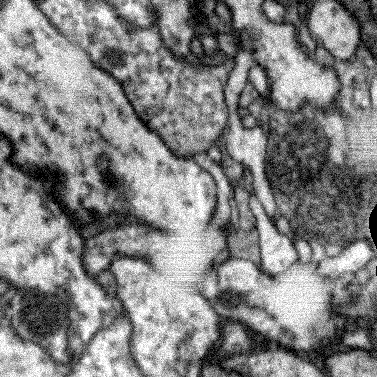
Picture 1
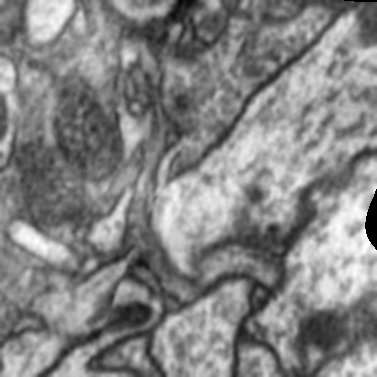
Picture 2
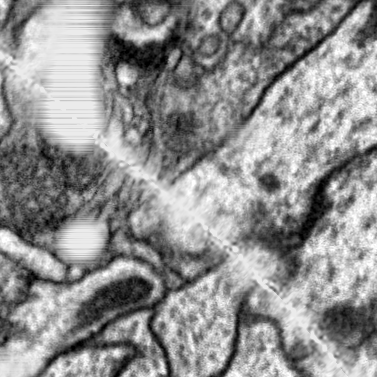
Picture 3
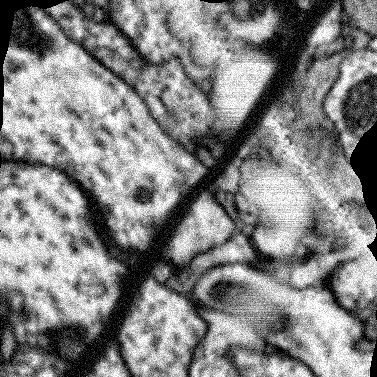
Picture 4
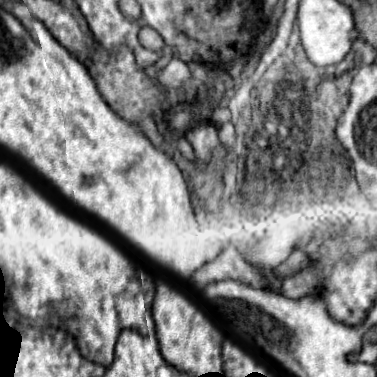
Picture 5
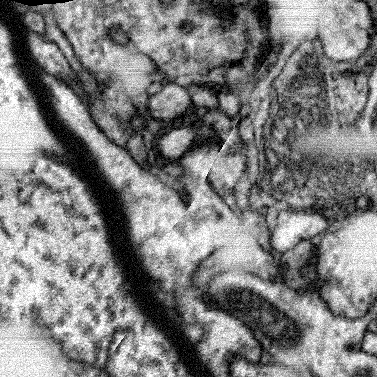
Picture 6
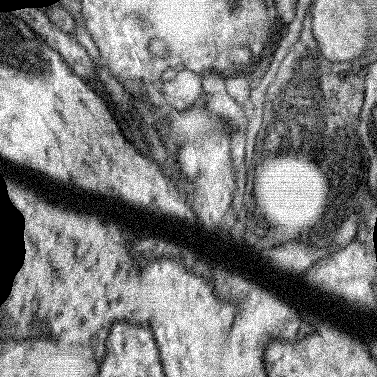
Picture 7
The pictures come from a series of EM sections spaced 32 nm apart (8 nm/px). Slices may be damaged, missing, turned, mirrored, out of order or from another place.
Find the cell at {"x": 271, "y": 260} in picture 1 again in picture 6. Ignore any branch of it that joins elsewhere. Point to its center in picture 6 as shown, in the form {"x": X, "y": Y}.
{"x": 292, "y": 228}

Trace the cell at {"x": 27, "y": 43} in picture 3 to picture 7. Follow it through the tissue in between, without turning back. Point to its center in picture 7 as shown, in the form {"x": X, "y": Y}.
{"x": 341, "y": 25}

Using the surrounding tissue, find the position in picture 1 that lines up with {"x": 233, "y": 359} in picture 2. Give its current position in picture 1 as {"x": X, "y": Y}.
{"x": 134, "y": 342}

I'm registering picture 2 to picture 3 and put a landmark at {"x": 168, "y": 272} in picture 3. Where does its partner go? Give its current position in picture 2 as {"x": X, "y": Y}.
{"x": 166, "y": 297}

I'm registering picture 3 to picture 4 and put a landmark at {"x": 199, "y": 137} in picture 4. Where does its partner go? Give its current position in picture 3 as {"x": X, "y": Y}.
{"x": 208, "y": 127}

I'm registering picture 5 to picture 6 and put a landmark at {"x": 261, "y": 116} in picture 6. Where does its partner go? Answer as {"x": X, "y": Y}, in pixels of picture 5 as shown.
{"x": 243, "y": 122}

